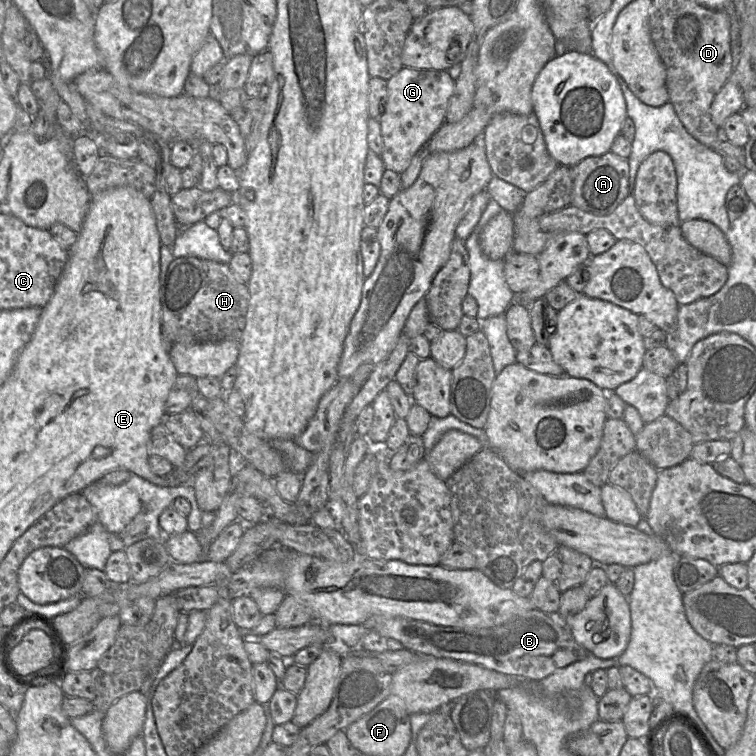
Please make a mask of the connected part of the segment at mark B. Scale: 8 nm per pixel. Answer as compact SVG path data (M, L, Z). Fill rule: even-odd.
M538 609L528 610L503 625L490 628L447 627L411 618L381 615L371 616L362 626L385 638L398 640L405 649L416 654L476 664L525 681L540 681L590 654L575 640L563 622Z

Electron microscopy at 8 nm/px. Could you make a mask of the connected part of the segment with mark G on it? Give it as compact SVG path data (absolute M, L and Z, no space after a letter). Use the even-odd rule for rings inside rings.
M403 67L387 81L388 98L384 114L379 119L383 139L380 157L386 169L402 174L409 167L417 151L427 145L446 121L448 103L454 87L455 81L447 70Z

